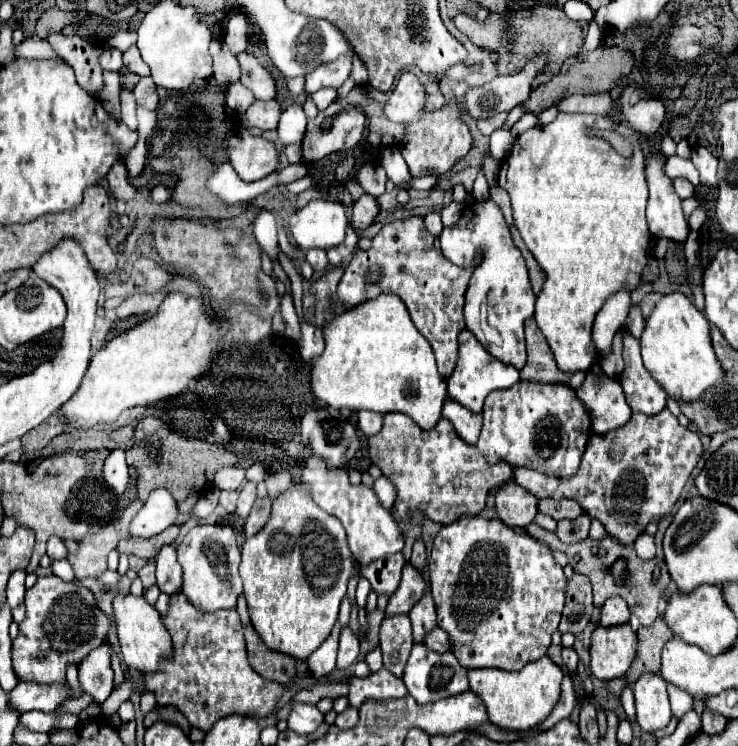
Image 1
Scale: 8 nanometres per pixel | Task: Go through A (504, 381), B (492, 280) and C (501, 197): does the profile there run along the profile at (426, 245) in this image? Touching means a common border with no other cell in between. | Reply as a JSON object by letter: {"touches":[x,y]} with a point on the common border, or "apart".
{"A":{"touches":[457,352]},"B":{"touches":[458,266]},"C":"apart"}

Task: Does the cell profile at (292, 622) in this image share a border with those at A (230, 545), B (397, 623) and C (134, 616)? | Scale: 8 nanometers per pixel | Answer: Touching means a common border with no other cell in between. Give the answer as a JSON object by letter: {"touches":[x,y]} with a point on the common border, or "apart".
{"A":{"touches":[238,569]},"B":"apart","C":"apart"}

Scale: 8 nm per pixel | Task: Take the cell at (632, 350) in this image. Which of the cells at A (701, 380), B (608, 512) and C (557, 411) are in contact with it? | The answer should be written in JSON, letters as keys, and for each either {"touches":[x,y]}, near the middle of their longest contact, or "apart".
{"A":{"touches":[650,373]},"B":{"touches":[648,414]},"C":"apart"}

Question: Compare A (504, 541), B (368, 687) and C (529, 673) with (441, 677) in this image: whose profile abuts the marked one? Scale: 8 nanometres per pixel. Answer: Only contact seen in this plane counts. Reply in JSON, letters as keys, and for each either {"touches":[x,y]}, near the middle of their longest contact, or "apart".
{"A":{"touches":[458,660]},"B":{"touches":[405,685]},"C":{"touches":[467,679]}}

